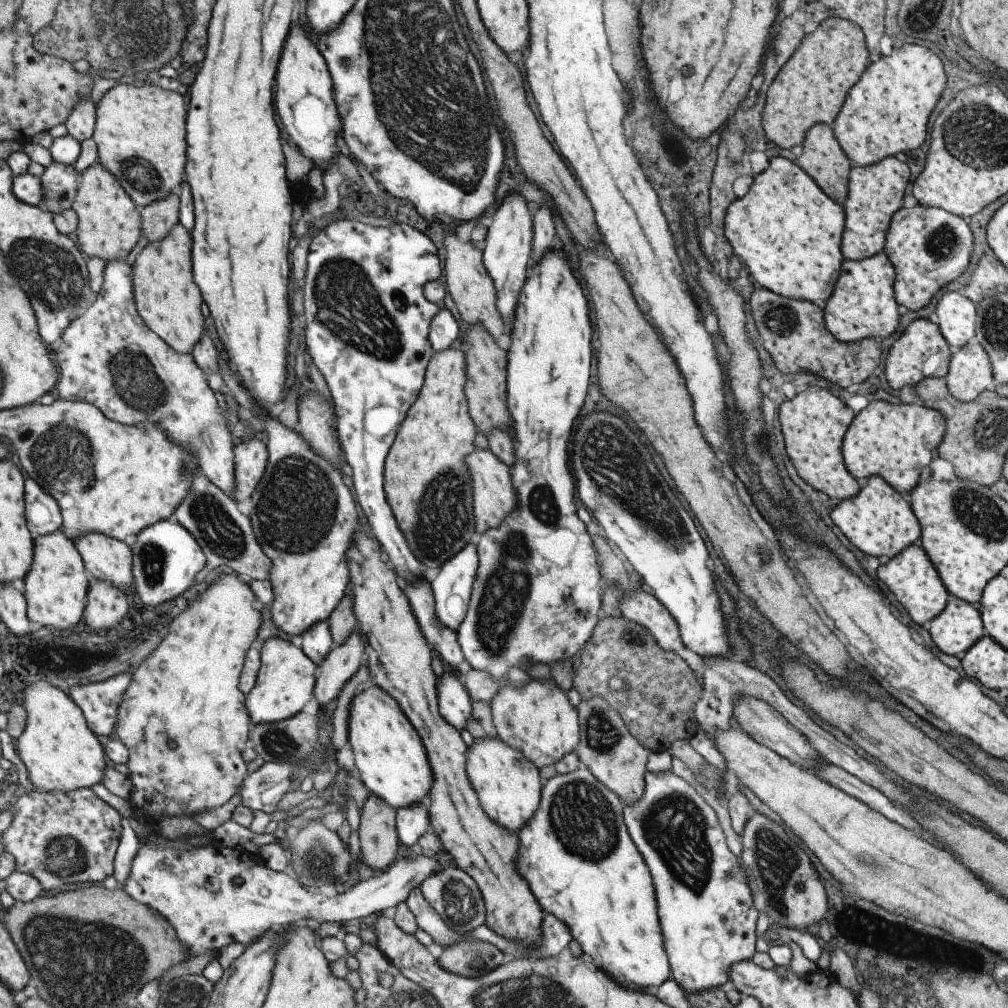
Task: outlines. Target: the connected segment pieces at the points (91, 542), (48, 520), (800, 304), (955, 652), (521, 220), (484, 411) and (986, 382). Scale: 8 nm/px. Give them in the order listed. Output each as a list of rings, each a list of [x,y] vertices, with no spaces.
[[[86,532],[74,544],[93,580],[104,580],[128,590],[134,584],[132,550],[127,542],[102,532]]]
[[[32,478],[24,481],[25,484],[25,516],[28,530],[33,537],[46,536],[63,525],[62,512],[59,504],[42,486]]]
[[[762,287],[755,288],[751,293],[750,308],[765,350],[772,356],[776,368],[784,374],[807,371],[831,380],[840,388],[855,390],[874,375],[880,364],[882,351],[879,339],[840,342],[828,332],[823,308],[809,300],[786,298]]]
[[[950,597],[944,612],[928,623],[934,644],[945,654],[960,657],[986,634],[977,606]]]
[[[512,194],[504,200],[504,204],[493,215],[493,222],[487,228],[485,239],[486,247],[483,251],[483,264],[496,286],[496,306],[502,316],[502,320],[510,322],[514,320],[518,296],[526,284],[528,278],[528,264],[530,264],[530,244],[532,244],[532,218],[528,214],[526,202]]]
[[[474,324],[466,331],[464,341],[468,344],[466,356],[466,394],[470,416],[478,432],[488,436],[490,430],[500,428],[508,431],[508,406],[506,406],[506,352],[486,332],[482,324]]]
[[[977,340],[953,349],[945,382],[950,394],[964,402],[975,401],[982,392],[993,389],[990,356]]]

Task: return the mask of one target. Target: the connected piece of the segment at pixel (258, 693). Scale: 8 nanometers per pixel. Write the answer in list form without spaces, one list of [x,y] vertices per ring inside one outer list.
[[[271,637],[262,642],[261,664],[254,688],[245,696],[246,710],[254,724],[260,722],[278,722],[286,720],[302,712],[302,708],[314,701],[315,672],[318,665],[314,664],[301,648],[280,637]]]

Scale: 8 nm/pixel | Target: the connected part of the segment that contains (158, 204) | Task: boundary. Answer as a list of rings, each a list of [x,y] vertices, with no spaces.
[[[166,196],[162,200],[156,200],[141,209],[142,234],[148,238],[148,242],[160,242],[164,240],[170,230],[178,224],[178,198]]]

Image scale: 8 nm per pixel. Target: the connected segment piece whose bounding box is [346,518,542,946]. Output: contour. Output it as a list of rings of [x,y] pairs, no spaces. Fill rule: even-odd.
[[[361,518],[361,529],[356,530],[352,536],[352,544],[346,552],[346,562],[348,562],[350,572],[350,584],[354,585],[352,588],[354,614],[358,620],[357,628],[360,630],[360,638],[362,638],[364,648],[366,648],[364,652],[366,652],[366,660],[368,660],[368,670],[374,678],[374,684],[398,702],[398,706],[402,708],[406,718],[417,730],[426,749],[430,768],[432,768],[432,786],[430,786],[430,794],[428,794],[430,806],[427,808],[430,816],[430,831],[433,831],[440,838],[443,849],[451,855],[456,865],[464,872],[468,872],[470,878],[474,878],[474,882],[482,890],[482,896],[486,902],[485,925],[490,930],[494,930],[498,936],[504,936],[504,938],[516,940],[516,942],[524,942],[524,946],[540,944],[538,936],[540,936],[542,910],[536,904],[534,896],[530,894],[526,882],[522,882],[522,878],[518,878],[518,874],[514,874],[514,868],[512,868],[512,860],[514,860],[514,854],[518,848],[518,838],[516,838],[516,834],[506,834],[502,828],[498,828],[494,824],[494,820],[490,820],[488,814],[480,806],[476,791],[468,778],[468,774],[466,774],[466,743],[464,743],[459,730],[450,726],[440,714],[436,688],[437,678],[431,664],[432,652],[428,648],[429,641],[423,635],[416,616],[412,614],[408,598],[402,592],[400,580],[388,563],[382,545],[367,529],[363,518]]]

